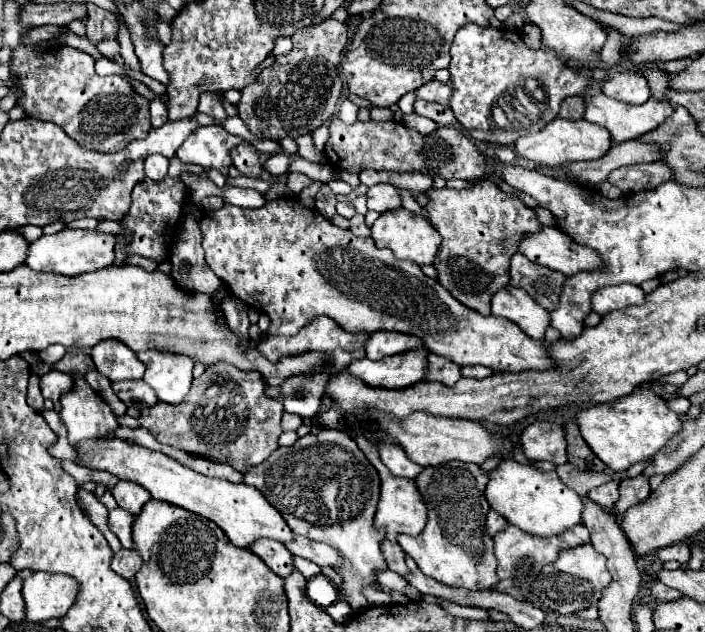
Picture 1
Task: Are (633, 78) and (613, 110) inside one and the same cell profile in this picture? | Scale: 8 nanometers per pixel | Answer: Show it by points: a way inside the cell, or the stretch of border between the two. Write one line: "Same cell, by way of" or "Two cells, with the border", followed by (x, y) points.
Two cells, with the border (601, 92), (608, 97), (612, 97), (612, 99), (629, 104), (645, 103), (651, 96)

